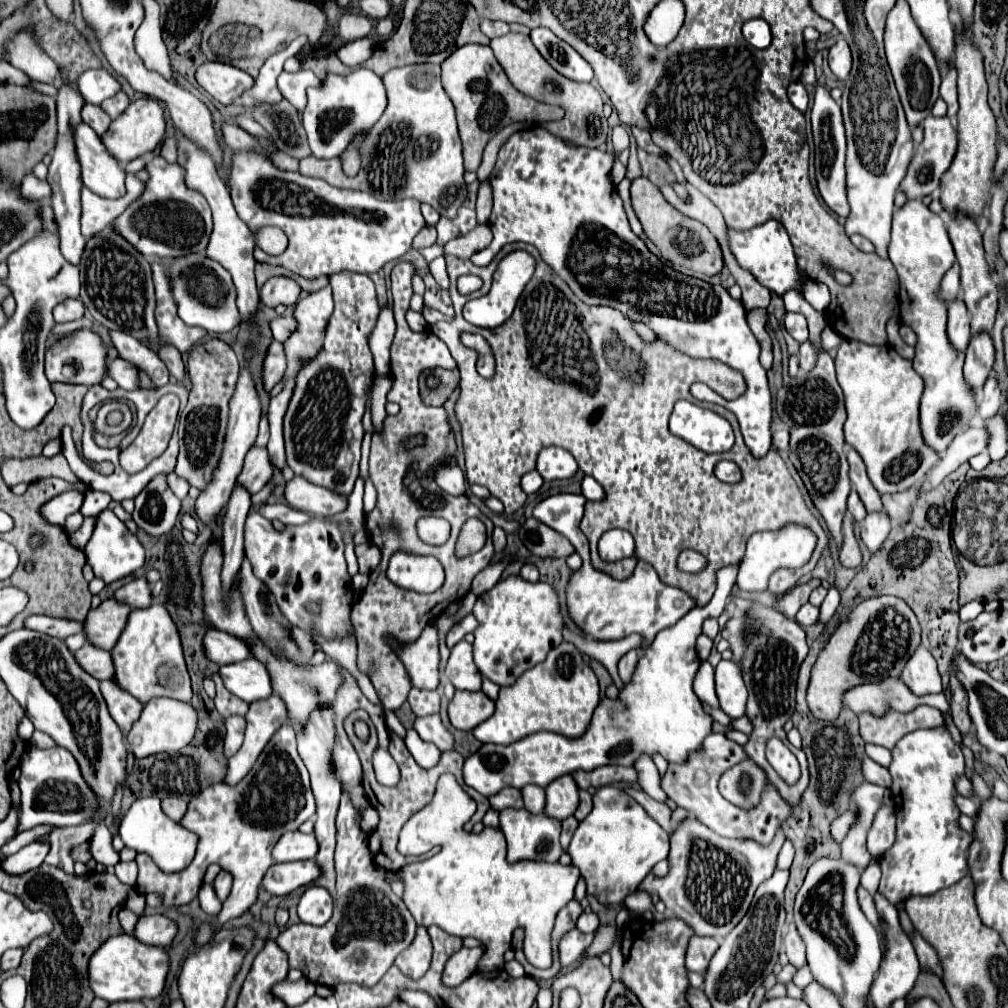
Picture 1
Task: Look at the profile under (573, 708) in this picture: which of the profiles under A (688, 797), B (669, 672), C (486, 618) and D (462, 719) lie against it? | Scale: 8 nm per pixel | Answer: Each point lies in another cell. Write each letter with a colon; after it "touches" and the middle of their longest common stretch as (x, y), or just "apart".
A: apart
B: touches (547, 730)
C: touches (533, 665)
D: touches (488, 718)

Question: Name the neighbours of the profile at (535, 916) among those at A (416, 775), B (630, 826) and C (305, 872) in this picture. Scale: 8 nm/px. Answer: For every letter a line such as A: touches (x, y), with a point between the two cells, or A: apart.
A: touches (406, 864)
B: touches (577, 868)
C: apart

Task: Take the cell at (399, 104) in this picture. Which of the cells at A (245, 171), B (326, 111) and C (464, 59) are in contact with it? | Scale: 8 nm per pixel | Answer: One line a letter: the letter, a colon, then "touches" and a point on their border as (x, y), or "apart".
A: touches (358, 189)
B: touches (387, 102)
C: touches (455, 115)

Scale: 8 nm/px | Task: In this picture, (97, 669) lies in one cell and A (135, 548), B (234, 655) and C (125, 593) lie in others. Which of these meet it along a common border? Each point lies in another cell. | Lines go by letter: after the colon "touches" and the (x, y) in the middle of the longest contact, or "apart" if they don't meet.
A: apart
B: apart
C: apart

